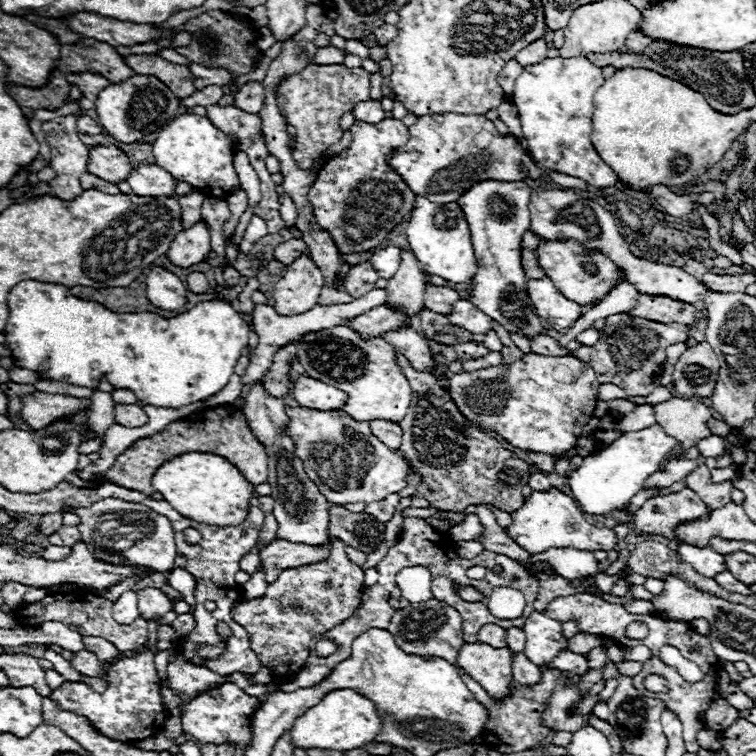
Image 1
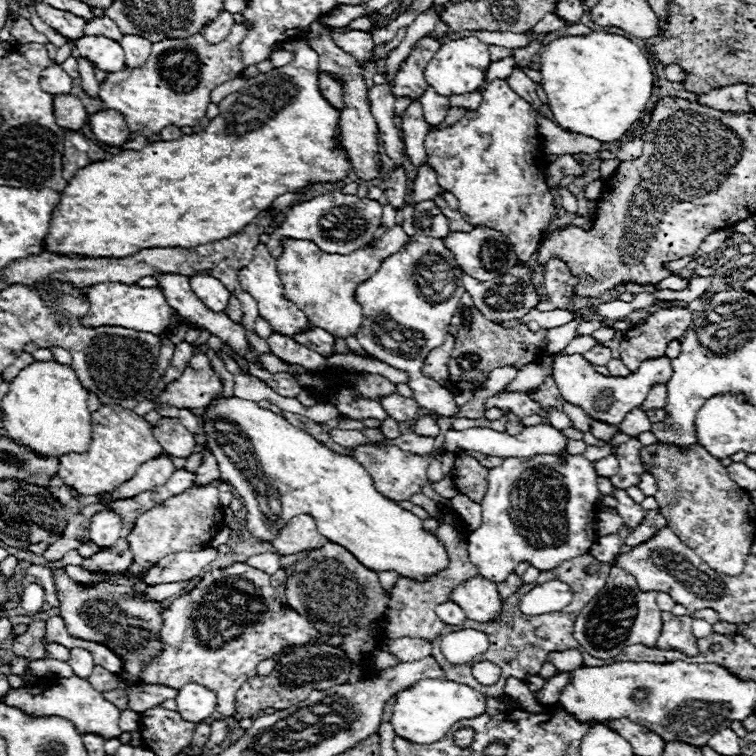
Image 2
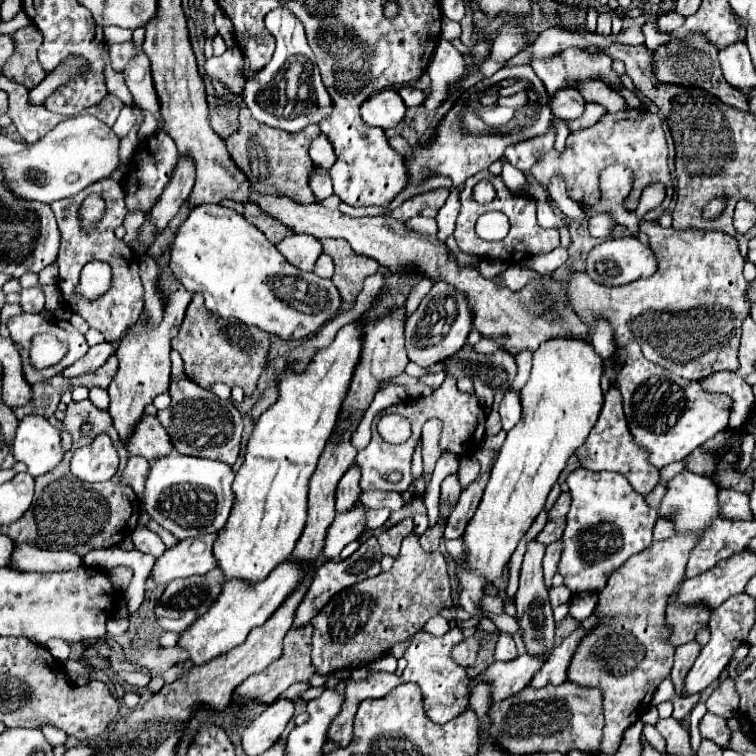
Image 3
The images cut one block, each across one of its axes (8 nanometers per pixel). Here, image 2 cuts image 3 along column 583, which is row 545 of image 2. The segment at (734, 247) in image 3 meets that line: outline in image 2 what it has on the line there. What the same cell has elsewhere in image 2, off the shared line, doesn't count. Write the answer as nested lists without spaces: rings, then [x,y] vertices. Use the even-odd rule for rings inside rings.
[[[306,514],[306,516],[290,518],[290,522],[272,540],[272,546],[280,554],[296,554],[296,552],[302,552],[302,550],[318,548],[326,542],[328,540],[322,534],[318,534],[314,518],[310,518]]]

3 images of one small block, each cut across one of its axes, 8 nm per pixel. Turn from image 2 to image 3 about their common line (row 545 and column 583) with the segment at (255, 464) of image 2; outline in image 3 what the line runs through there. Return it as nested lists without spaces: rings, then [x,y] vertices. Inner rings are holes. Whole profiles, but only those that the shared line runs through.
[[[550,338],[534,352],[532,374],[520,392],[522,418],[508,432],[478,510],[462,536],[468,555],[456,565],[462,585],[458,604],[468,614],[478,616],[478,620],[486,618],[486,610],[480,604],[486,596],[486,584],[502,576],[518,542],[544,508],[546,496],[568,458],[582,446],[598,420],[604,402],[600,388],[602,370],[604,360],[588,340]]]

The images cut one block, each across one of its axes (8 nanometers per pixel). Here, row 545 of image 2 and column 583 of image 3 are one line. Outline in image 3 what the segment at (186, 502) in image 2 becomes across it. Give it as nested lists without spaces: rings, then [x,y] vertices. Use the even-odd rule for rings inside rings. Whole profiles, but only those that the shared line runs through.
[[[622,110],[614,114],[604,114],[590,128],[570,132],[564,152],[550,150],[550,154],[544,154],[542,162],[538,162],[530,174],[538,180],[538,184],[548,184],[552,176],[562,176],[566,182],[568,196],[578,206],[598,206],[602,200],[602,194],[600,194],[602,168],[610,164],[624,164],[632,168],[634,172],[634,188],[630,196],[624,198],[624,206],[634,211],[638,206],[638,198],[642,190],[652,182],[662,182],[666,186],[666,198],[662,206],[670,204],[674,190],[672,190],[672,176],[670,176],[666,160],[668,160],[668,146],[666,146],[660,116],[648,110],[646,112],[644,110]]]

